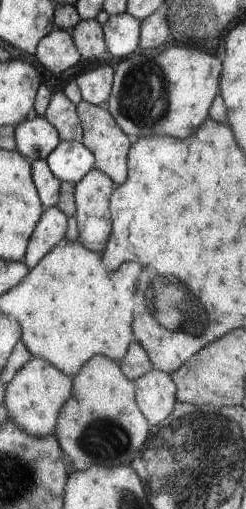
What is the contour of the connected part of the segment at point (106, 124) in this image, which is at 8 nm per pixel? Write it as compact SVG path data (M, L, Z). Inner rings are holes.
M82 100L77 105L77 111L81 117L82 128L85 130L81 142L94 153L95 167L112 177L117 186L123 184L128 177L127 159L133 140L123 132L114 115L104 106Z

